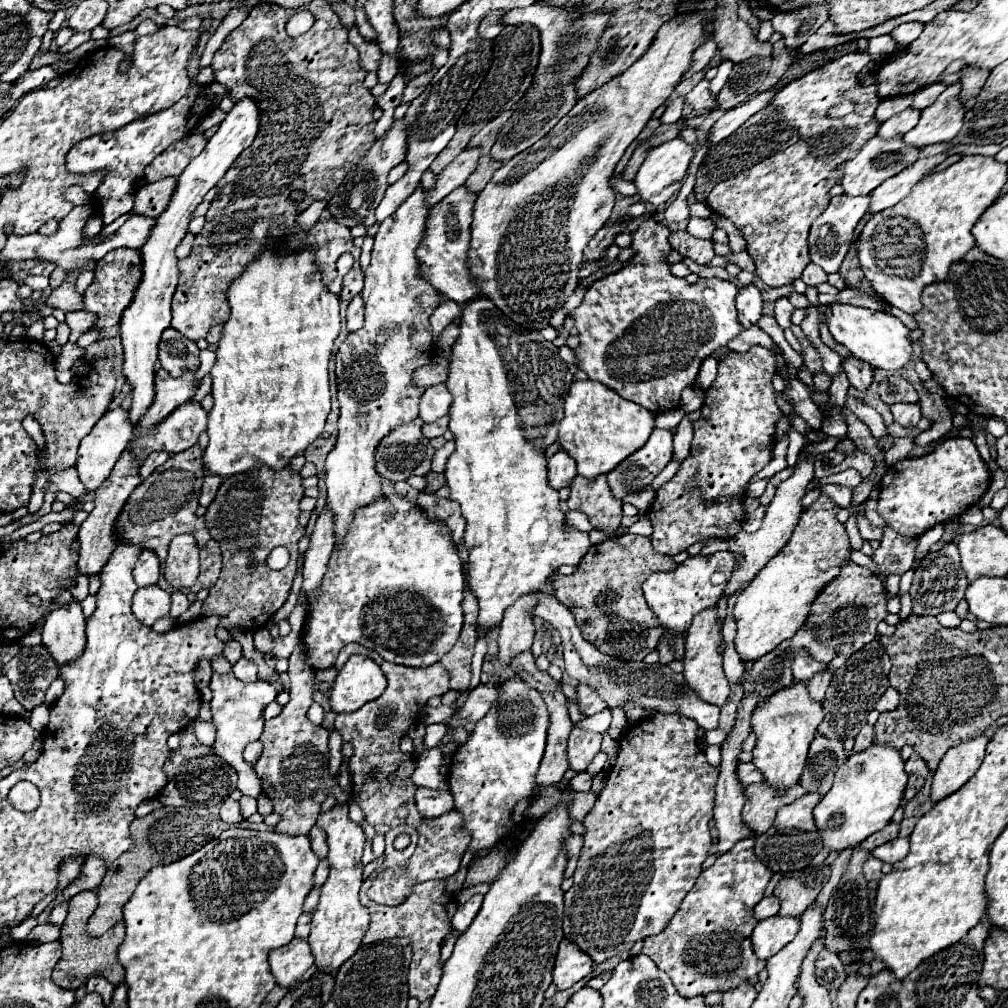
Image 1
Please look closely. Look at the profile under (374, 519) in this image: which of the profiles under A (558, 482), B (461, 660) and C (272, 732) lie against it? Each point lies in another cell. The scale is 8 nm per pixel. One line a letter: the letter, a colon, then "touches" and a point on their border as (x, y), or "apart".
A: apart
B: touches (461, 628)
C: touches (307, 655)

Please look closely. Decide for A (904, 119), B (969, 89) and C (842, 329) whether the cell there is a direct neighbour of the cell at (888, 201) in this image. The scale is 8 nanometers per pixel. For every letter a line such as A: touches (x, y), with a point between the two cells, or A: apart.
A: apart
B: apart
C: apart

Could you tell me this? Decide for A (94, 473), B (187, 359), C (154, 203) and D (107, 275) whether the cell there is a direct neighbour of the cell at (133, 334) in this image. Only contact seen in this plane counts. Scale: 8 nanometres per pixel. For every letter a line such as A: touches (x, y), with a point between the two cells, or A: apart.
A: touches (129, 418)
B: touches (158, 344)
C: touches (169, 199)
D: touches (133, 292)

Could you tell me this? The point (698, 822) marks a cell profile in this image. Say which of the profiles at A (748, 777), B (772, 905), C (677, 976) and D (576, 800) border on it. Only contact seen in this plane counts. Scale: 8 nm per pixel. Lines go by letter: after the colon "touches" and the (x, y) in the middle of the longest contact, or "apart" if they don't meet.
A: apart
B: apart
C: touches (678, 911)
D: touches (591, 810)

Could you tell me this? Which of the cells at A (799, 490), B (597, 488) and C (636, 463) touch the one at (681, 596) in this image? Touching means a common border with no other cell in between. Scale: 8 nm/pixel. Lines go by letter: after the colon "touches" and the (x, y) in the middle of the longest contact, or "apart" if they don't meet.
A: touches (731, 570)
B: apart
C: apart

